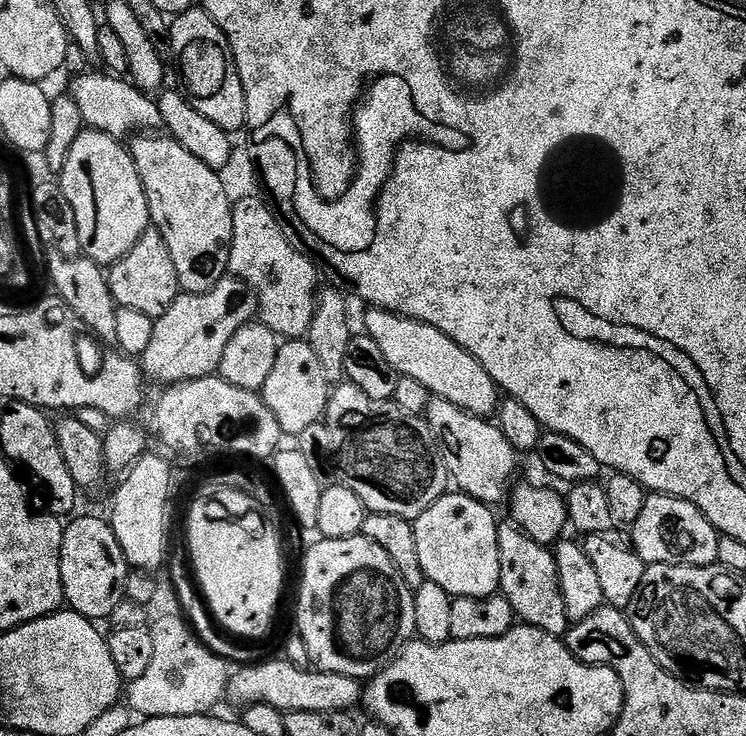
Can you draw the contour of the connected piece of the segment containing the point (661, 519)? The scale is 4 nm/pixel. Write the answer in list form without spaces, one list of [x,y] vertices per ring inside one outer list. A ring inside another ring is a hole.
[[[661,492],[649,494],[646,506],[642,506],[642,515],[638,522],[630,526],[632,541],[630,547],[642,558],[645,566],[665,564],[666,566],[698,566],[711,568],[718,561],[718,542],[721,535],[716,527],[690,502],[677,496],[667,496]]]

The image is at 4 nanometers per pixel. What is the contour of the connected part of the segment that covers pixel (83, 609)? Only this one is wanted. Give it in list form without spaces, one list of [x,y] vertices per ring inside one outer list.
[[[80,516],[64,529],[62,550],[60,551],[60,565],[62,566],[62,586],[67,607],[80,616],[93,622],[107,621],[114,614],[114,606],[126,599],[124,591],[130,565],[122,554],[122,546],[118,546],[118,538],[114,538],[114,530],[107,519],[99,520],[96,516]]]

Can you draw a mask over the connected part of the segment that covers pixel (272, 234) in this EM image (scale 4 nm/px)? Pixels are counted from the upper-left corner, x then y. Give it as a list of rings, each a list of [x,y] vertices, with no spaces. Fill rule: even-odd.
[[[259,195],[244,198],[242,201],[233,203],[232,206],[232,249],[230,250],[230,258],[228,259],[228,272],[231,275],[236,276],[239,280],[244,281],[249,288],[252,289],[255,297],[256,303],[258,305],[258,320],[259,323],[265,324],[270,330],[274,330],[276,335],[281,338],[304,338],[308,335],[308,327],[310,322],[314,318],[316,313],[316,302],[318,299],[318,283],[316,284],[316,272],[318,273],[318,268],[315,263],[301,249],[295,248],[293,244],[284,237],[284,230],[280,227],[280,221],[278,219],[277,213],[273,211],[267,203],[263,204]]]

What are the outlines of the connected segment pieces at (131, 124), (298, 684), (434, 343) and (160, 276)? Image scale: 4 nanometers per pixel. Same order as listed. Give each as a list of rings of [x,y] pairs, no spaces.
[[[89,70],[71,81],[70,95],[74,102],[78,102],[78,110],[82,110],[84,123],[91,131],[125,138],[124,136],[148,134],[164,128],[160,105],[149,93],[137,88],[131,79],[100,72]]]
[[[286,658],[280,660],[268,660],[265,664],[252,664],[249,668],[240,668],[231,673],[228,677],[228,695],[229,701],[247,706],[250,704],[269,704],[274,706],[282,713],[296,711],[322,711],[322,712],[347,712],[353,711],[362,700],[361,681],[350,678],[346,674],[330,674],[321,672],[312,668],[299,668],[291,664]]]
[[[369,307],[367,311],[363,331],[374,342],[378,342],[386,362],[390,362],[390,366],[394,366],[396,372],[422,382],[422,386],[426,386],[426,390],[437,400],[454,402],[454,406],[475,416],[492,418],[497,415],[502,393],[497,388],[494,378],[490,378],[482,362],[478,362],[474,354],[462,350],[462,346],[458,346],[454,338],[442,334],[442,330],[426,322],[400,316],[385,308]]]
[[[149,226],[130,246],[126,255],[107,269],[107,282],[117,305],[126,310],[139,310],[152,320],[158,319],[170,306],[174,306],[182,289],[178,282],[178,270],[174,270],[174,262],[170,259],[170,249],[166,247],[166,238],[154,226]]]

